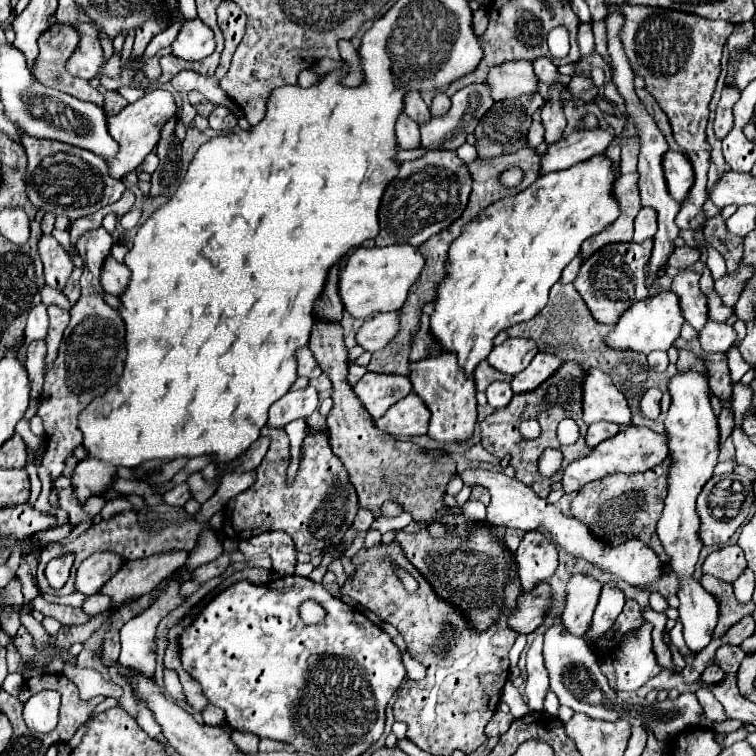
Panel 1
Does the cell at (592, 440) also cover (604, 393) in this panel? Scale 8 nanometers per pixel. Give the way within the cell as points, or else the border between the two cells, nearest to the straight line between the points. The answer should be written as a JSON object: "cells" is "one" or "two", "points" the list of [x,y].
{"cells":"two","points":[[588,425],[595,424],[596,422],[606,421],[619,424],[622,428]]}

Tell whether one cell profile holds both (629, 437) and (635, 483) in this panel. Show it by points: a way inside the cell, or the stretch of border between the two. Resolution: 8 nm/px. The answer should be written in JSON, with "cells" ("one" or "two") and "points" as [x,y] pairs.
{"cells":"two","points":[[578,492],[586,484],[594,482],[594,480],[601,480],[610,474],[622,473],[630,475],[647,472],[669,457]]}

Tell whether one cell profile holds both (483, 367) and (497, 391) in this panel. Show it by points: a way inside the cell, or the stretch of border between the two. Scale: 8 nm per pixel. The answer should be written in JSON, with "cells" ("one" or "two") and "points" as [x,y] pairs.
{"cells":"two","points":[[485,392],[486,388],[488,388],[488,386],[490,386],[492,382],[506,381],[510,383]]}

